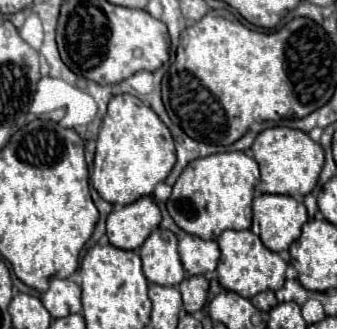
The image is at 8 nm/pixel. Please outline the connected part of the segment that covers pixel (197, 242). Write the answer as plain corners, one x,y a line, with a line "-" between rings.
186,235
178,243
178,253
180,253
184,269
190,275
210,275
210,273
214,273
218,259
220,259
218,243
200,239
196,235

